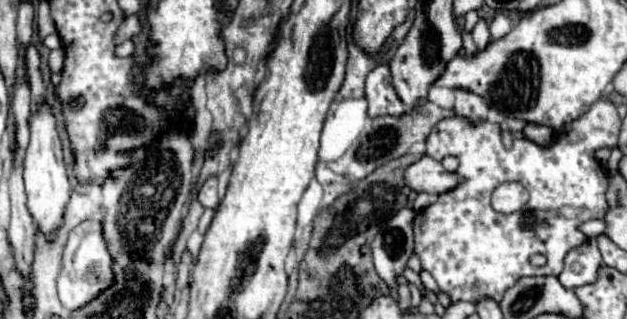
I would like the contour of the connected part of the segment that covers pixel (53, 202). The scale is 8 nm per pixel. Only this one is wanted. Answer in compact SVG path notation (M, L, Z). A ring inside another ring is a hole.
M42 100L38 110L32 112L30 116L30 144L24 158L24 182L26 182L28 210L34 222L48 238L54 238L54 232L62 224L62 214L70 198L70 182L64 166L64 154L62 154L62 142L60 142L56 118L46 100Z

